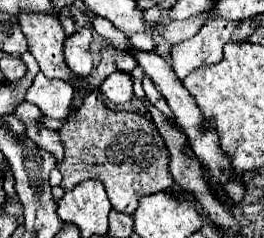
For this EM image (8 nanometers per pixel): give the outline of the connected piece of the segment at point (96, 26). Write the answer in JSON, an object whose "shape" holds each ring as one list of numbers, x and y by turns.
{"shape":[[95,16,95,18,93,18,93,30,95,30,99,36,103,36,111,46,119,46,123,52,129,52,129,50,131,50,131,46,127,44,125,34,123,34,121,30,117,30,109,20,105,20,105,18,101,18,101,16]]}

